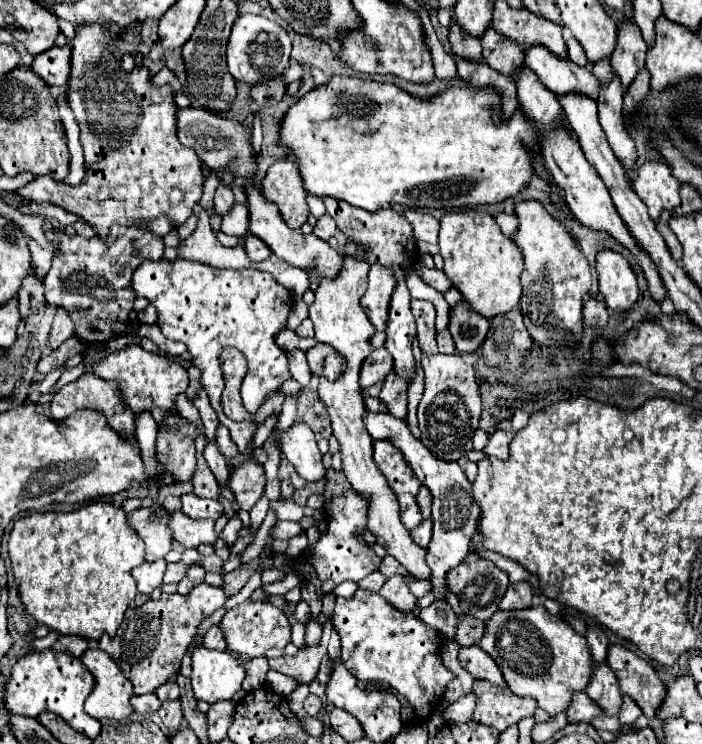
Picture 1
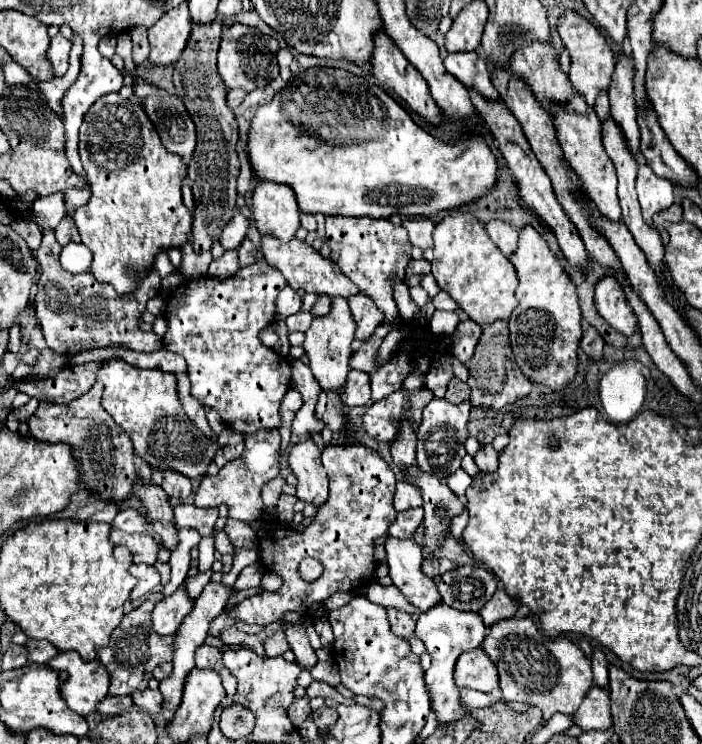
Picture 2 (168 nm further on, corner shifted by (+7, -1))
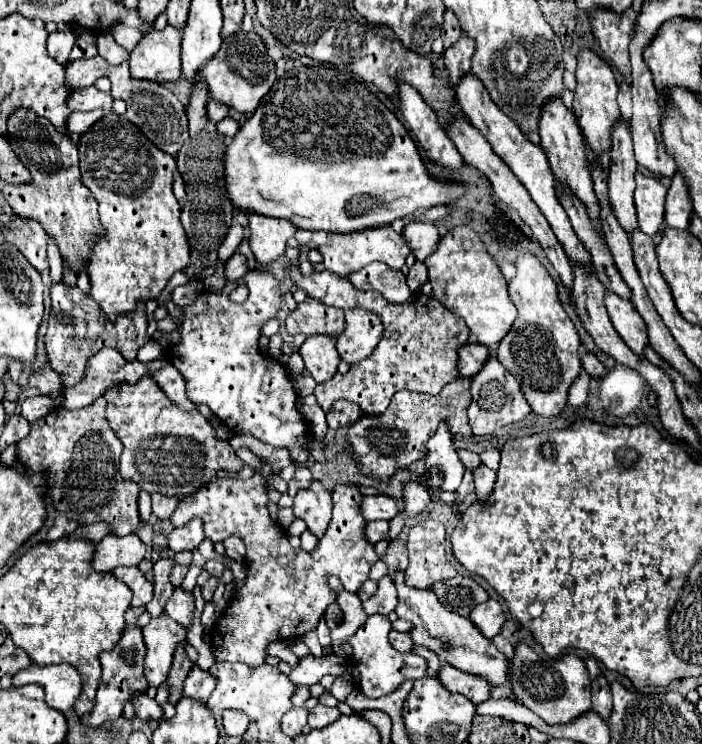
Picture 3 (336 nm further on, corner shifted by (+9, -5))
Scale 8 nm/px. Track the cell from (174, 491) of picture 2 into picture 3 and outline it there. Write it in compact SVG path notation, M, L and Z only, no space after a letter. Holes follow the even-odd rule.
M155 493L155 495L151 495L151 497L153 497L153 515L155 515L157 521L169 519L169 517L173 515L177 503L179 503L177 497L165 497L165 495L161 495L161 493Z

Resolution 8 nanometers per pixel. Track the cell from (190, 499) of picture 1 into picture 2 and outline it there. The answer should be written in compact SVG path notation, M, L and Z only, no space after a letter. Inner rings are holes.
M179 503L173 511L175 511L175 523L179 527L187 527L187 529L193 527L201 535L213 533L213 527L215 527L215 521L217 521L217 509Z

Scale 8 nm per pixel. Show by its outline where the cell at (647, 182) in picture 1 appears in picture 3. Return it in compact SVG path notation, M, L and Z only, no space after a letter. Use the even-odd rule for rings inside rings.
M641 173L635 175L637 189L635 189L635 207L637 207L637 219L639 219L639 229L653 237L661 223L663 223L663 213L665 213L665 193L667 187L655 179L655 177L643 177Z

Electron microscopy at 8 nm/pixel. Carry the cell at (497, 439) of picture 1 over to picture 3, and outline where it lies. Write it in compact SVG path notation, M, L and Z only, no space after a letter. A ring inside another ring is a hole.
M481 465L473 471L473 481L475 481L475 493L477 493L477 501L485 503L487 497L493 491L495 485L495 471L491 471L489 467Z

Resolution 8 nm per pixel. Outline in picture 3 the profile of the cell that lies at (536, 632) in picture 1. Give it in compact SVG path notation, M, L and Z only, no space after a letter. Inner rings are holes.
M521 643L511 659L511 689L525 707L551 725L567 725L591 711L591 677L585 663L575 655L565 655L547 665L531 647Z

